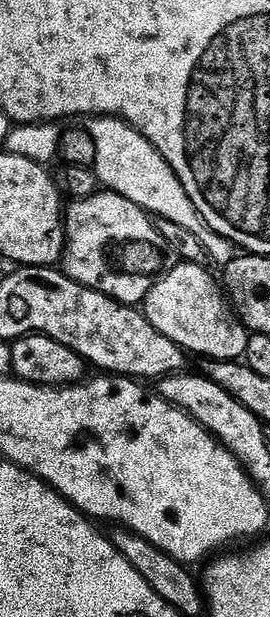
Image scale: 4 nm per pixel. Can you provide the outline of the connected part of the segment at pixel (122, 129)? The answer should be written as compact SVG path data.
M117 117L91 118L88 130L92 141L96 141L94 167L98 173L99 184L105 190L114 191L120 197L128 197L128 201L132 201L151 216L159 215L173 221L175 225L180 225L180 229L188 229L188 233L193 233L200 240L200 245L204 245L215 264L231 263L236 257L234 244L220 237L220 233L213 231L204 221L204 217L200 217L196 205L192 205L192 197L188 197L184 185L180 185L168 161L141 133Z

